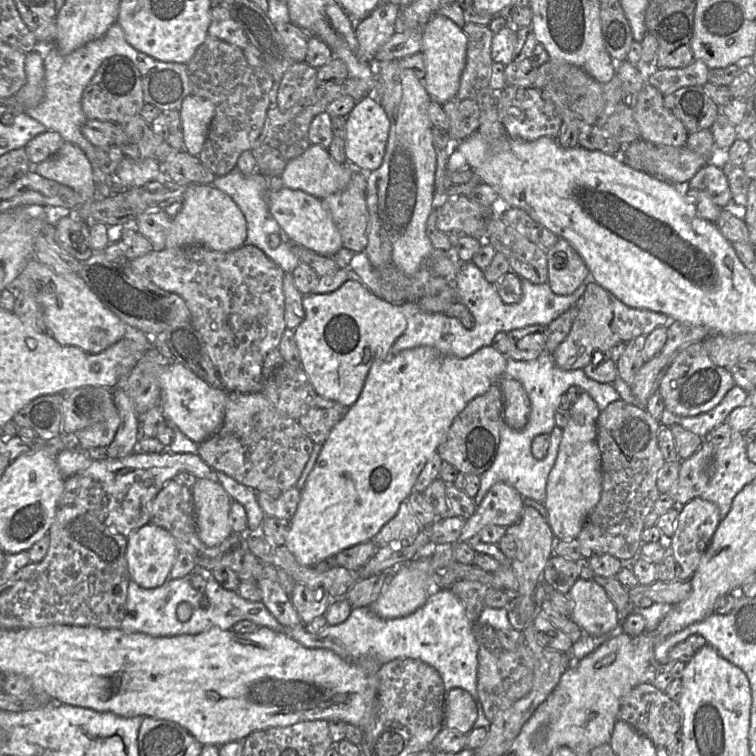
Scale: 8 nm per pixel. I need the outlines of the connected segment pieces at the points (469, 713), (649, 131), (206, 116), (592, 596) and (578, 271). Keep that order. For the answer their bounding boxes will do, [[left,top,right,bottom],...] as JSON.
[[444,688,477,734],[633,83,689,147],[178,94,216,156],[568,578,619,636],[547,239,590,295]]

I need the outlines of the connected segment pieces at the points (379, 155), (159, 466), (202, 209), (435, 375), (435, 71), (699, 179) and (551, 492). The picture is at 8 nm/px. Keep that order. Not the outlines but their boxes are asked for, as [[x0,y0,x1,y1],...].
[[345,95,390,172],[74,448,217,537],[133,184,246,252],[285,345,508,567],[422,14,467,105],[688,163,732,208],[544,392,602,541]]

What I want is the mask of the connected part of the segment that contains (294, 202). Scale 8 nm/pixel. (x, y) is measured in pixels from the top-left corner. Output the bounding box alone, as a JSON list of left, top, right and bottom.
[267,187,343,257]

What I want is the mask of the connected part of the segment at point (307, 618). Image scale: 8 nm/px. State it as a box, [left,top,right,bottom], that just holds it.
[290,582,330,624]

